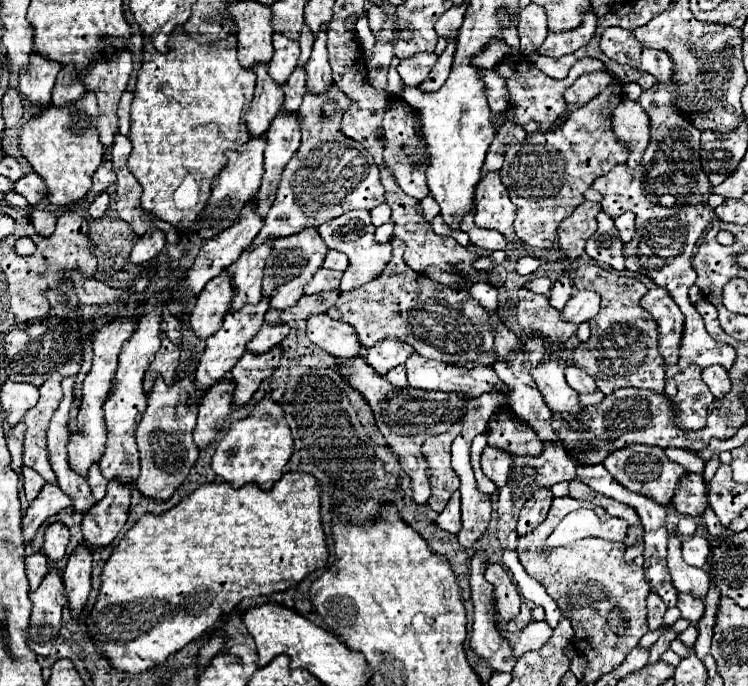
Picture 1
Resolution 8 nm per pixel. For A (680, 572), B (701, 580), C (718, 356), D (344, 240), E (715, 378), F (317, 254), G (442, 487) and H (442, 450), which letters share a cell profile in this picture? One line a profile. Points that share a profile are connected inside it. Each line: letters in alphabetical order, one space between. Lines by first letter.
A B
C
D
E
F
G H

